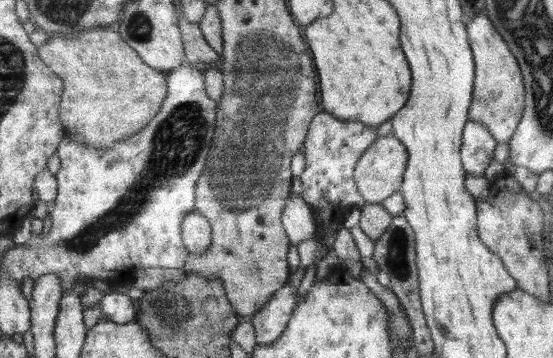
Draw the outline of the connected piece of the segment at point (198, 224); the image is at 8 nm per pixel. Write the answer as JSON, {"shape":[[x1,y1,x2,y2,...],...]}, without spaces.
{"shape":[[194,211,184,219,183,239,191,254,204,254,210,248,213,230,203,213]]}

